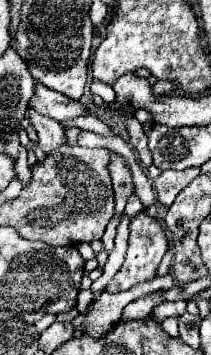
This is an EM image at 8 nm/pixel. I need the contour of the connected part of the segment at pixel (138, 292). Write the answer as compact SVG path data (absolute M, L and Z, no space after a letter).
M166 273L162 277L154 277L142 285L136 285L128 291L122 291L122 293L108 293L104 291L94 303L92 303L92 309L86 313L86 321L82 323L82 331L92 335L92 337L102 337L106 331L110 331L122 317L122 309L138 299L138 297L144 297L146 293L150 291L166 291L170 287L174 287L176 281L172 277L172 273Z

